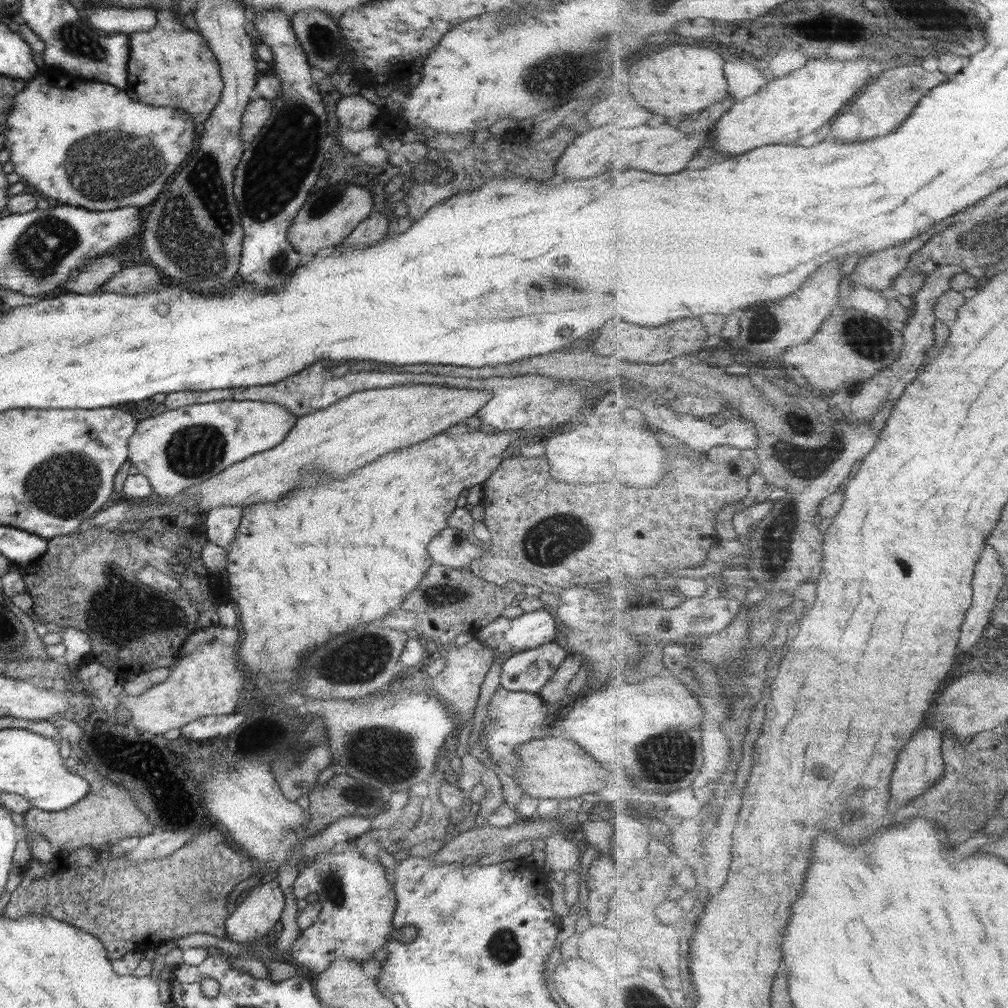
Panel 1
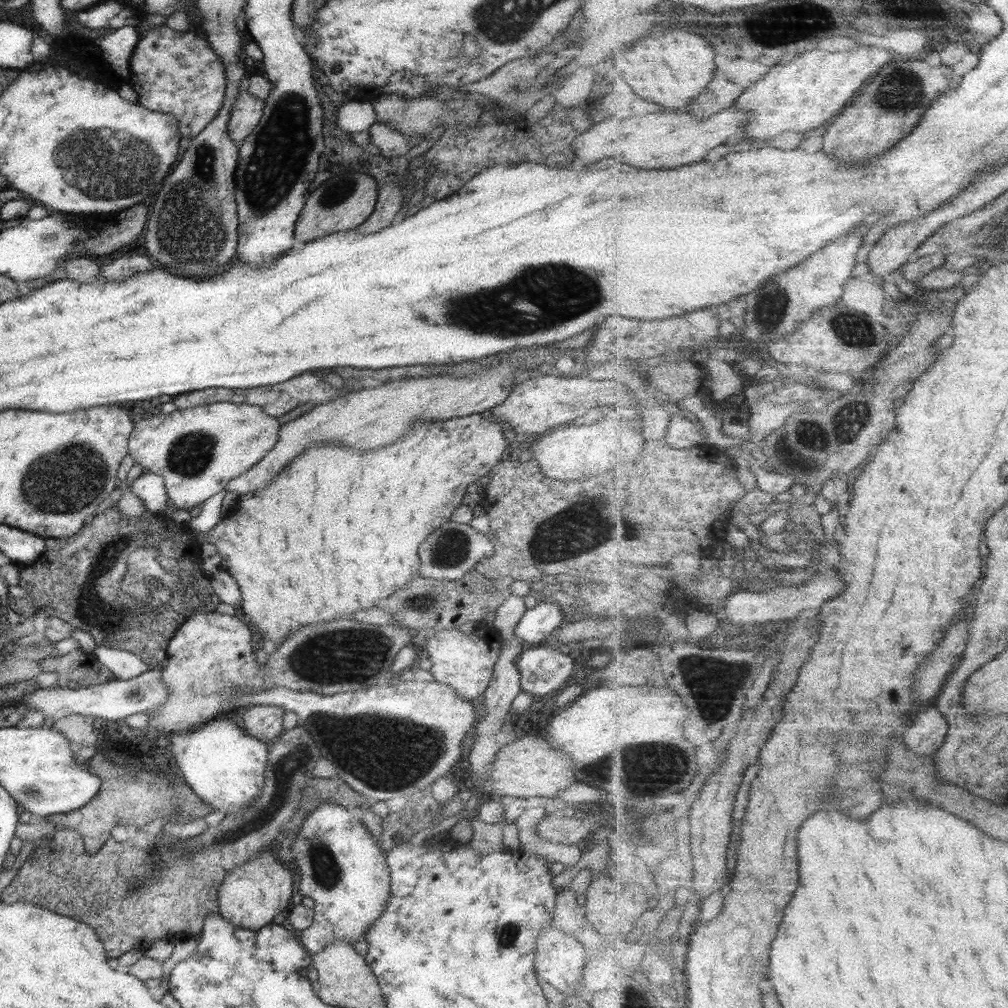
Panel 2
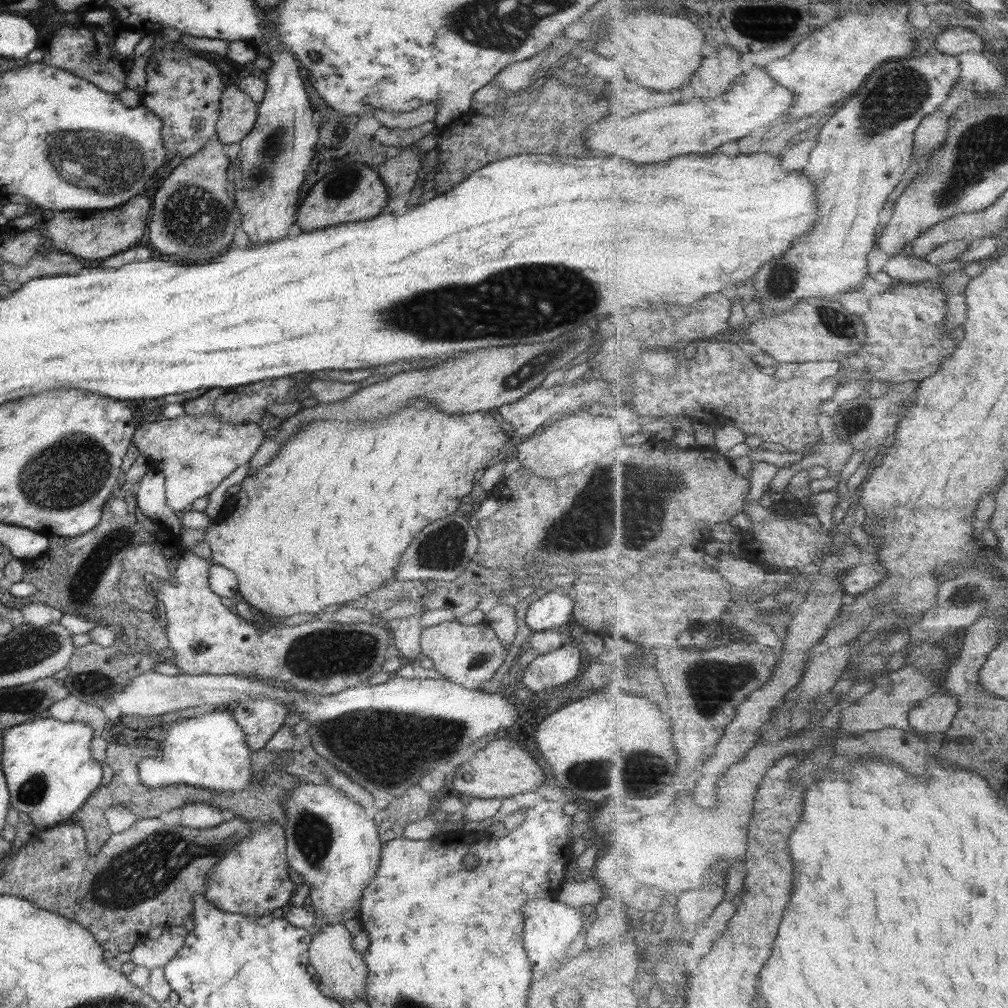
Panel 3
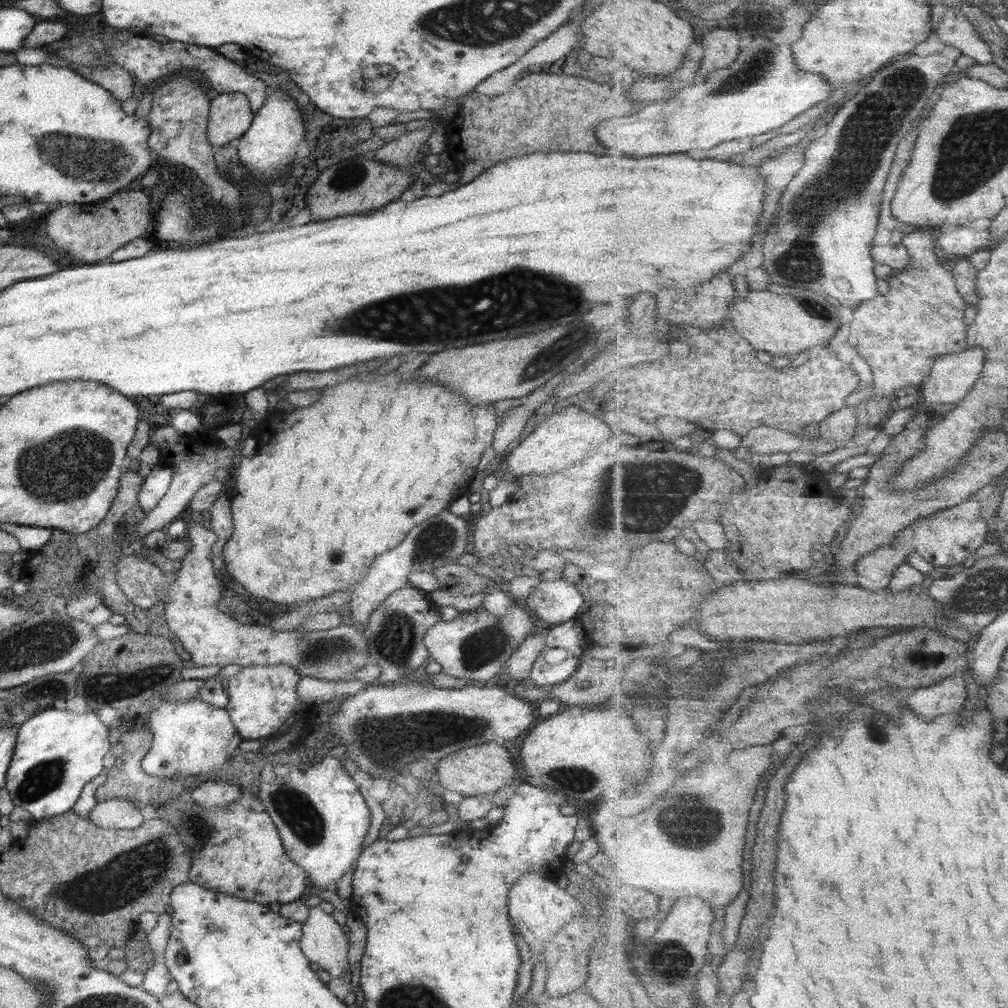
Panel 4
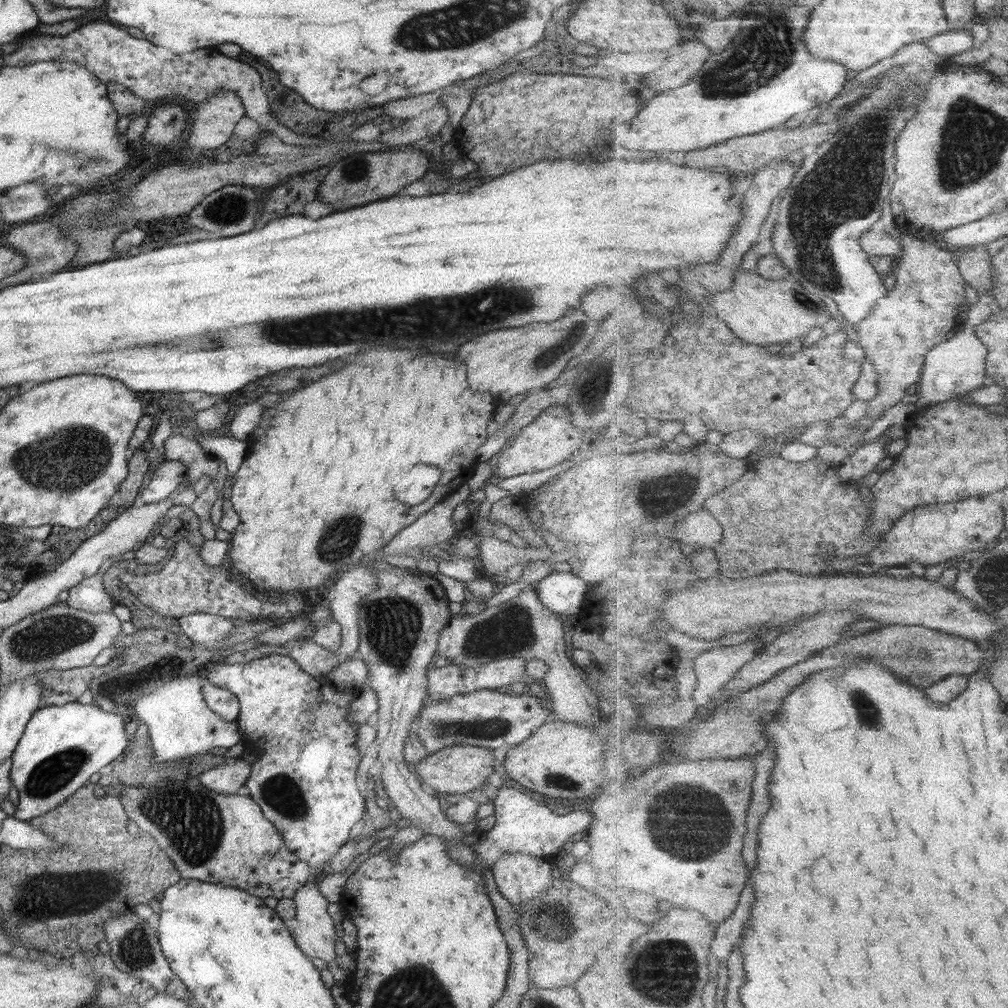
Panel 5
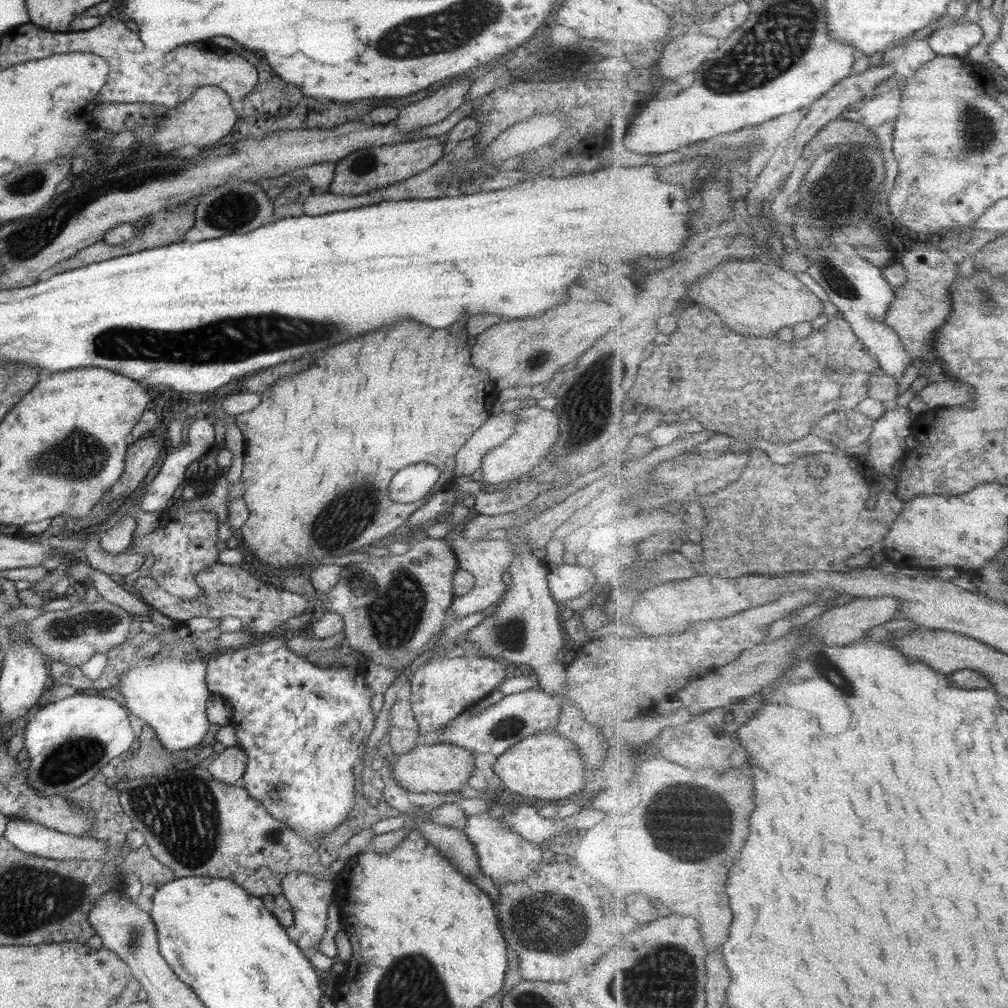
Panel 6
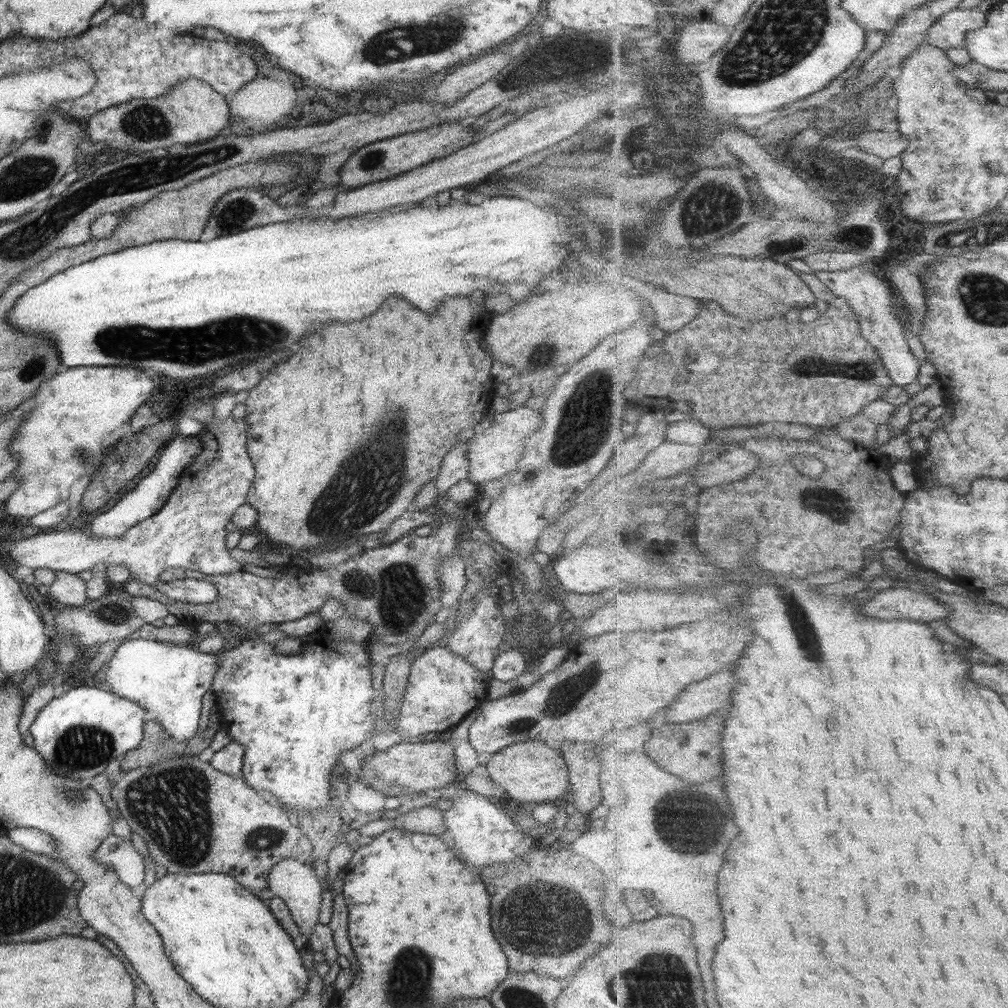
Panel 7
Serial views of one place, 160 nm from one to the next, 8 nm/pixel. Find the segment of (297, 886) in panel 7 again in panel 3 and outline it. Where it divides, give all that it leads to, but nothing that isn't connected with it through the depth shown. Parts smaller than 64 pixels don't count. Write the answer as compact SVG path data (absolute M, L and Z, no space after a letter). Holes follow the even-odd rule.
M342 922L329 924L317 931L310 940L307 949L308 964L311 965L319 977L321 984L329 987L331 999L341 1002L341 1000L355 1000L364 998L367 985L367 968L362 960L362 954L357 954L352 948L352 937L343 927Z

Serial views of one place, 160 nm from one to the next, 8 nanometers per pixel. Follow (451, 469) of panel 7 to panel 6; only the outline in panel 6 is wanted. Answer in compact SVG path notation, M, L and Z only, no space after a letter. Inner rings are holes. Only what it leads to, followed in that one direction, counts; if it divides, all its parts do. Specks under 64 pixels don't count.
M518 408L502 412L488 419L465 441L457 451L453 478L470 476L479 469L483 456L492 448L505 442L516 423Z

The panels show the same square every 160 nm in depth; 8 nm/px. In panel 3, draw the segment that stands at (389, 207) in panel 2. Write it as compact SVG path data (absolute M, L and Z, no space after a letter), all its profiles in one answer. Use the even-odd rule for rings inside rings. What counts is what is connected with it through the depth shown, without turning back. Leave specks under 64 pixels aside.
M405 149L397 154L397 158L387 157L386 161L378 164L376 172L385 185L389 202L395 202L395 198L407 194L415 186L413 182L421 173L421 158Z

